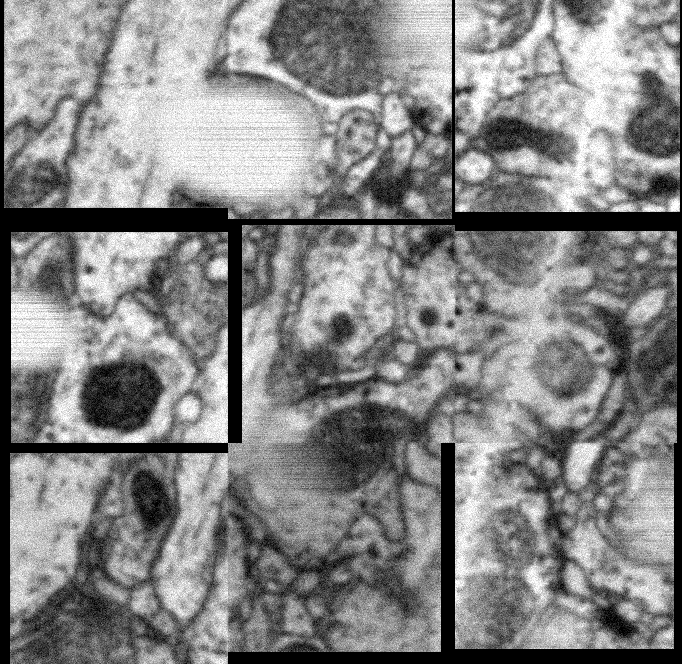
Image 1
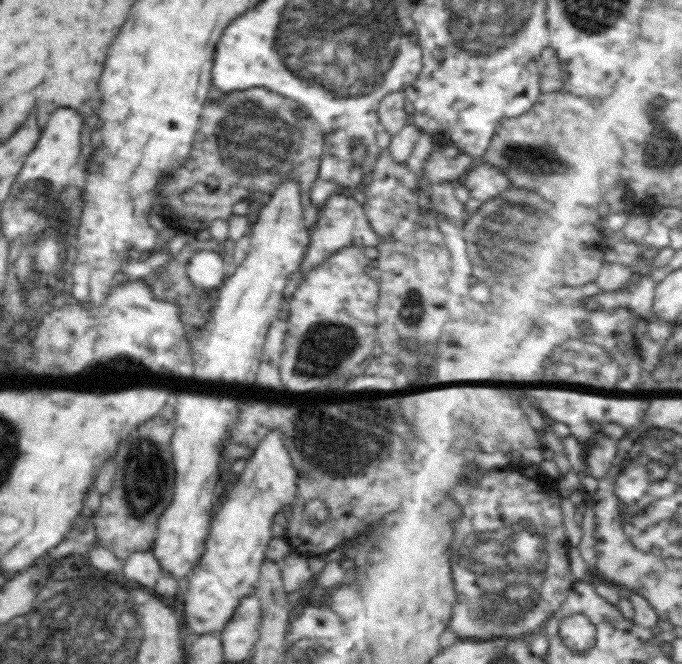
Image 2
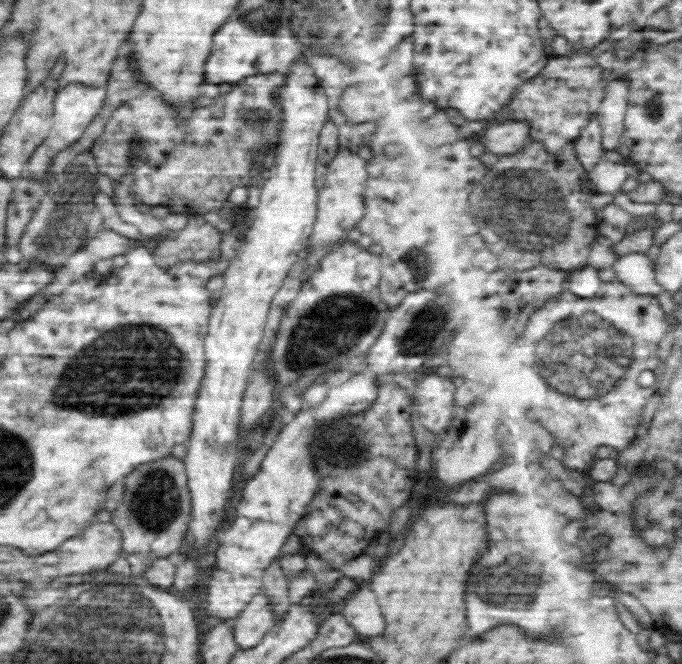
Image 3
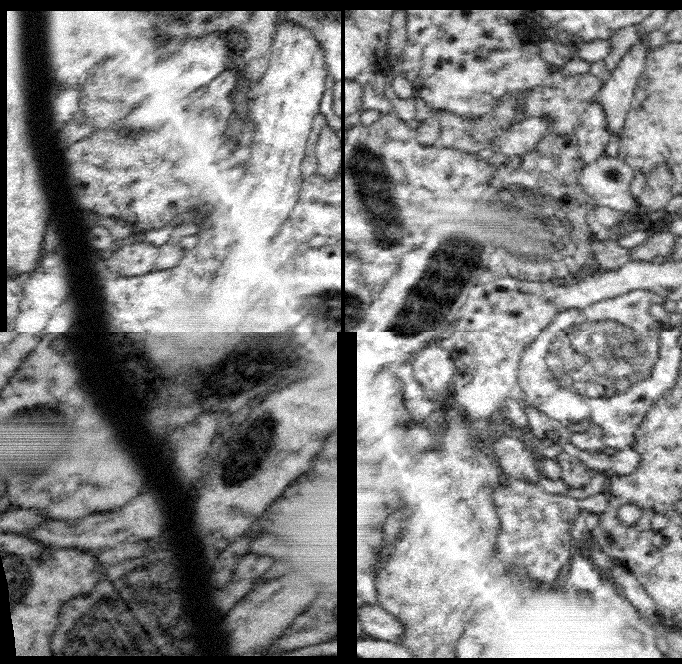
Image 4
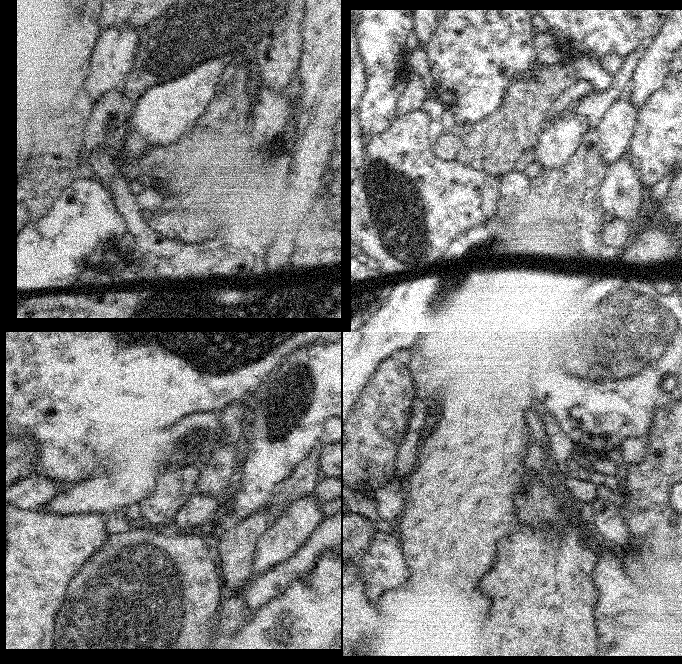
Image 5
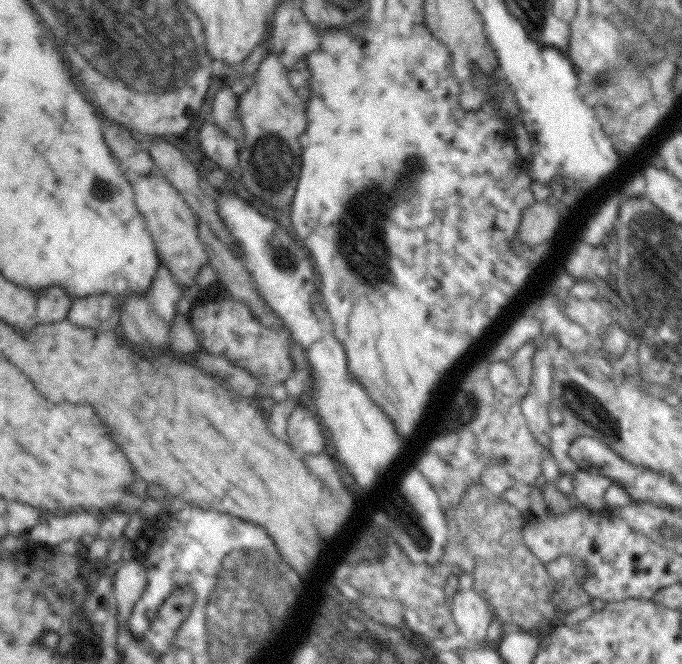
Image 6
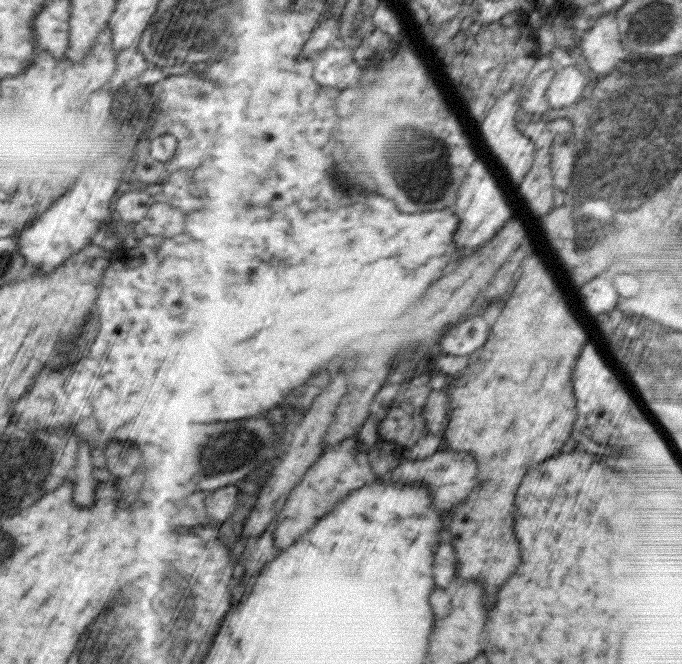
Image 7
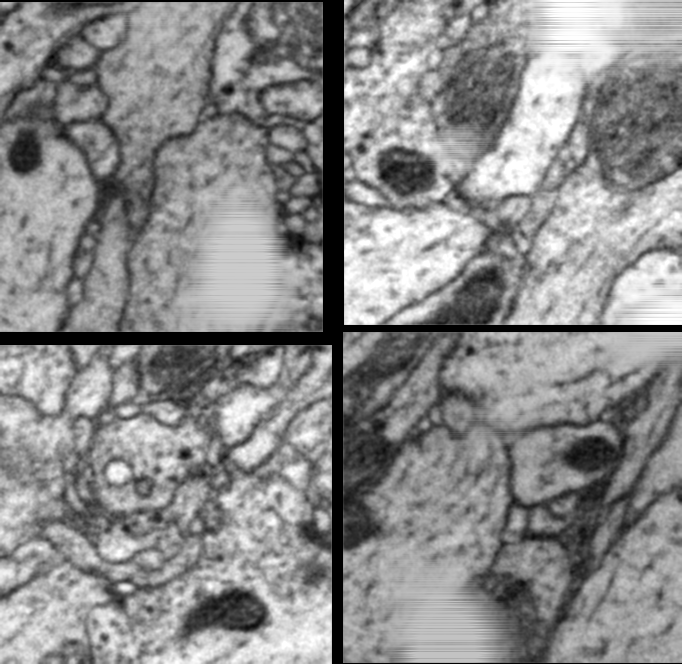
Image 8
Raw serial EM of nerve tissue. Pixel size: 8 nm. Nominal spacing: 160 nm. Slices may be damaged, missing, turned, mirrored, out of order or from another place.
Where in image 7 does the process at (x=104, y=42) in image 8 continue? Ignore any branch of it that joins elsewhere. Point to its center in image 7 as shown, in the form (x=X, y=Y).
(x=469, y=335)

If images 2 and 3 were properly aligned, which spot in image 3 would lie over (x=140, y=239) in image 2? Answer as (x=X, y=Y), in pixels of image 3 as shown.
(x=147, y=227)

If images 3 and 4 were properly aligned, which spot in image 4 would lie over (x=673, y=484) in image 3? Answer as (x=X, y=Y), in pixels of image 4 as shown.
(x=679, y=481)

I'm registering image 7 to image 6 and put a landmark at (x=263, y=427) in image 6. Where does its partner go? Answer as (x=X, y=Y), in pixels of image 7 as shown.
(x=465, y=379)

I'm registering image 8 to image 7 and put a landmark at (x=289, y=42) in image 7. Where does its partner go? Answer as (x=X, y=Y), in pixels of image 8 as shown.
(x=262, y=408)

